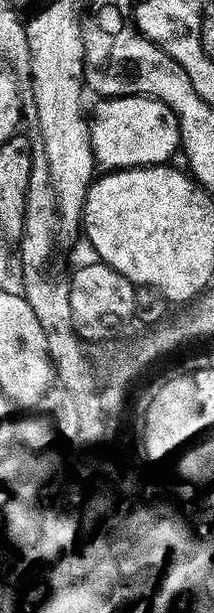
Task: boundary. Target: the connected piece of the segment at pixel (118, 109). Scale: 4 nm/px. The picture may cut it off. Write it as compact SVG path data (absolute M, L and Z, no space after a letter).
M149 96L104 97L89 114L94 163L103 172L123 168L160 167L180 149L181 131L175 112Z

